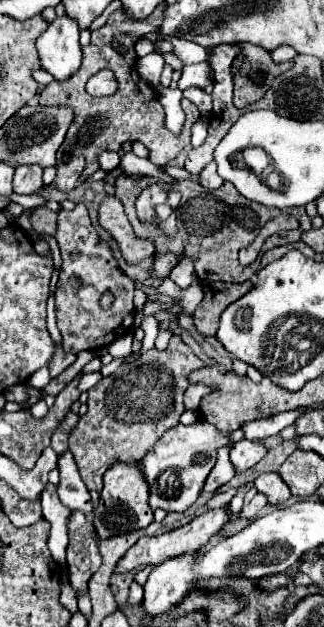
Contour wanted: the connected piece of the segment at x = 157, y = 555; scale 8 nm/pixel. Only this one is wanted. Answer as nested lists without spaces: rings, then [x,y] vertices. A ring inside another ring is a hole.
[[[219,507],[219,509],[209,509],[207,513],[195,517],[191,523],[179,527],[179,529],[173,529],[173,531],[167,531],[167,533],[161,533],[161,535],[155,535],[155,537],[141,537],[133,547],[131,551],[127,551],[127,555],[117,563],[115,571],[117,573],[127,573],[127,571],[133,571],[137,569],[139,565],[159,565],[163,563],[165,559],[171,559],[171,557],[177,557],[177,555],[183,555],[183,553],[191,553],[191,551],[197,551],[201,549],[203,545],[207,545],[207,541],[219,533],[219,529],[229,523],[231,517],[229,517],[229,509],[227,507]]]

